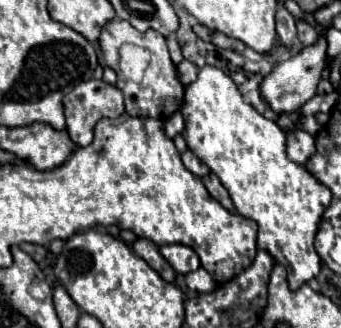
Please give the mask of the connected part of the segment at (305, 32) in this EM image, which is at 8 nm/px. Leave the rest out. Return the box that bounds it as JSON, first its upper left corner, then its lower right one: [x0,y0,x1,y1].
[297,20,319,46]

